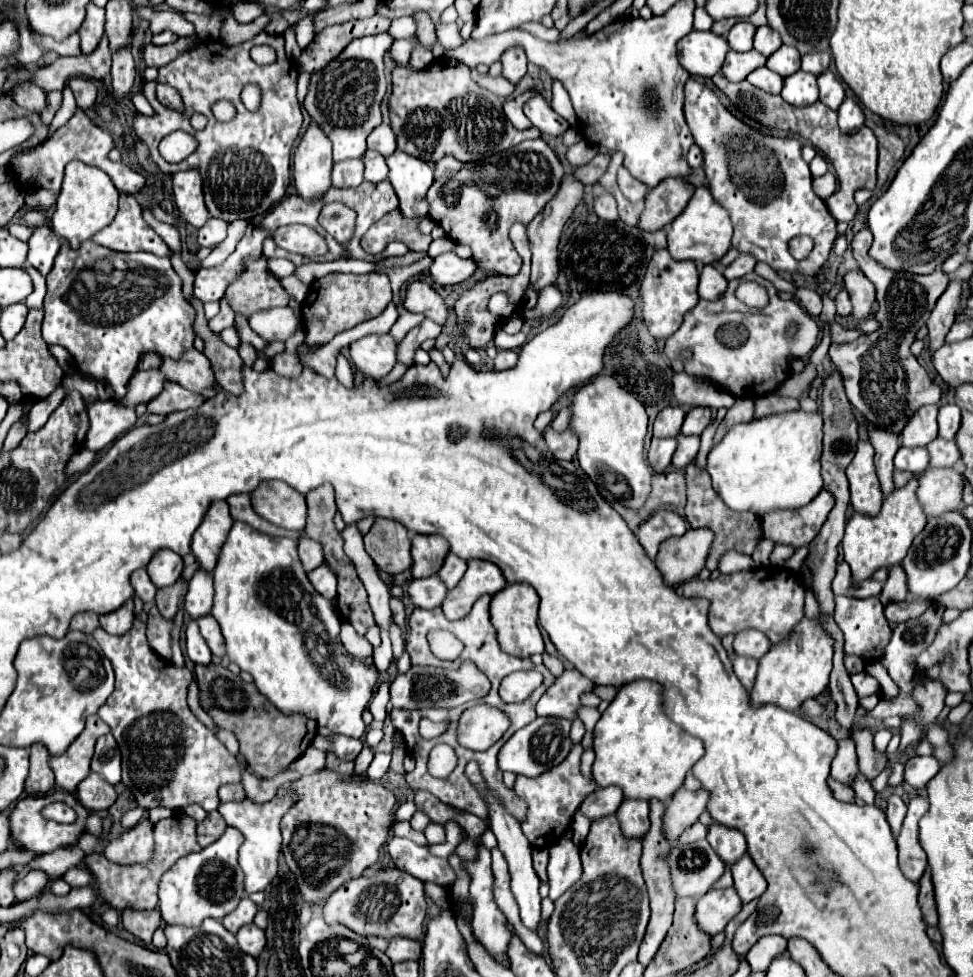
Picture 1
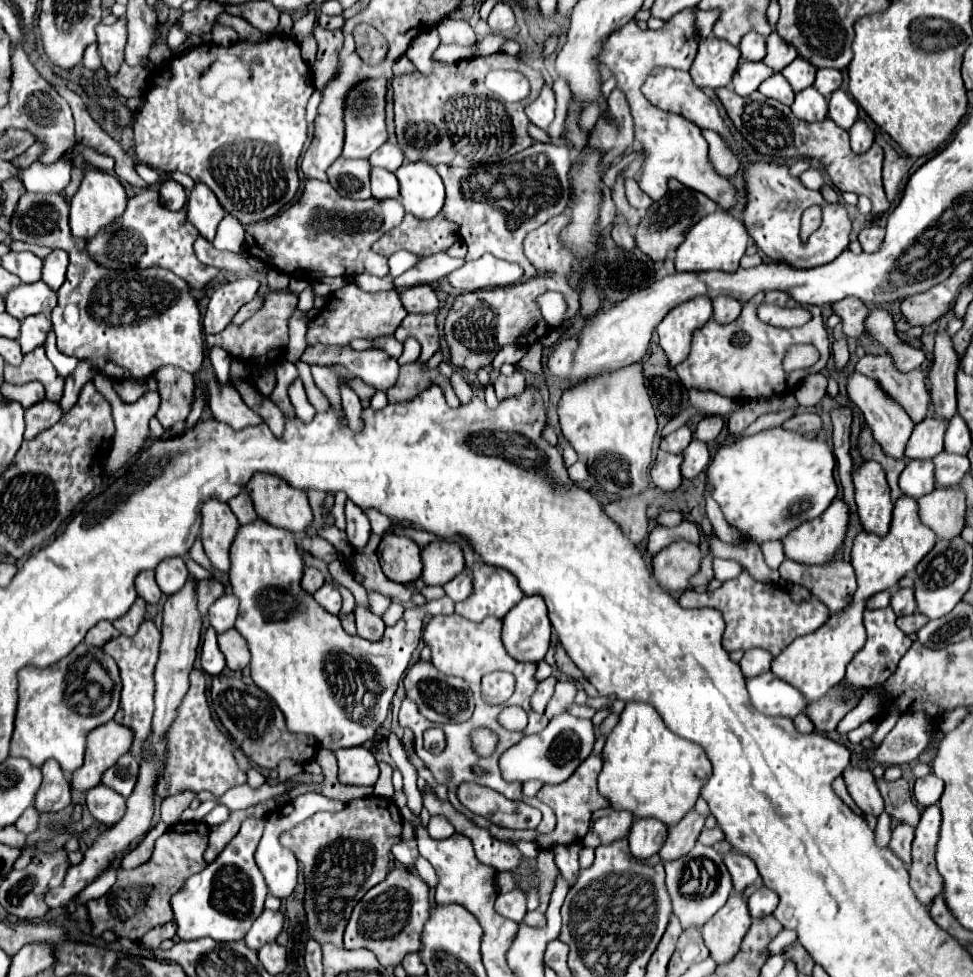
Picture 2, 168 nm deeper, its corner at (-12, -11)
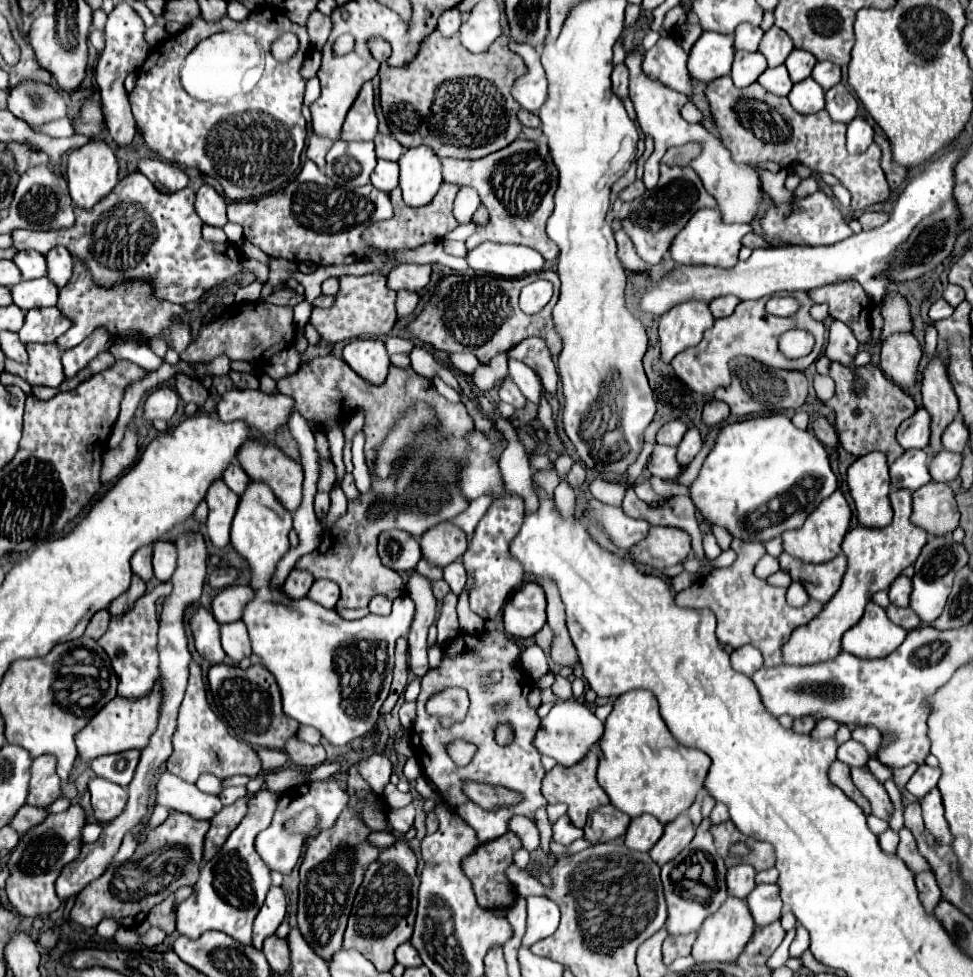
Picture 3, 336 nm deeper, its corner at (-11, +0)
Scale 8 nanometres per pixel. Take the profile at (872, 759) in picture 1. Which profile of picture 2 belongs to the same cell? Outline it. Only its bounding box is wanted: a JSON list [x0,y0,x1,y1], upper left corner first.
[876,779,920,827]

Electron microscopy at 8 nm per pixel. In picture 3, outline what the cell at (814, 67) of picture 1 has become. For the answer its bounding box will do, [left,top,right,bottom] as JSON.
[811,62,841,90]

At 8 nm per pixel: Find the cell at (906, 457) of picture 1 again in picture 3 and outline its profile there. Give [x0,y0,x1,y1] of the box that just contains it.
[889,450,931,490]

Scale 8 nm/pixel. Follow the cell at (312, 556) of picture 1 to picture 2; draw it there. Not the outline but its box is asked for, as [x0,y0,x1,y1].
[300,569,324,593]

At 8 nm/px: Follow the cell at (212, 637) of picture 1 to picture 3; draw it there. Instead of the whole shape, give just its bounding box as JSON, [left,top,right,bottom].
[221,620,251,662]

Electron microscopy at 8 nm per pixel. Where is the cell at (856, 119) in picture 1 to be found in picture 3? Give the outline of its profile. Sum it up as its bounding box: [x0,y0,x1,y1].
[847,116,873,154]

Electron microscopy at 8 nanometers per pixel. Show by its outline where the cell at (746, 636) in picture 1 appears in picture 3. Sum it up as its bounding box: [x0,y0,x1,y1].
[731,646,763,676]

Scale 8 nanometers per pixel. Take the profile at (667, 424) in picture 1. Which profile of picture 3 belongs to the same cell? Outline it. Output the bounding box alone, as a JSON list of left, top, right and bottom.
[657,420,687,446]

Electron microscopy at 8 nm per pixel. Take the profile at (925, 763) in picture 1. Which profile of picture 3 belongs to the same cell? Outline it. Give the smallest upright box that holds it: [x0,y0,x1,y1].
[907,766,941,800]

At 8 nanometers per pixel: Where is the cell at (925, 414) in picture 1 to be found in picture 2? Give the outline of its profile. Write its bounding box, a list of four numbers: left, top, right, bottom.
[904,419,946,459]

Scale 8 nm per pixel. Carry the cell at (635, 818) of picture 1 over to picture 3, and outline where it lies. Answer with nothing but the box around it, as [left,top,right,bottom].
[625,814,663,852]

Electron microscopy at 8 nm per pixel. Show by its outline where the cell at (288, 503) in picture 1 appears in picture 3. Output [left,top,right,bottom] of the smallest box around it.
[237,442,303,512]

